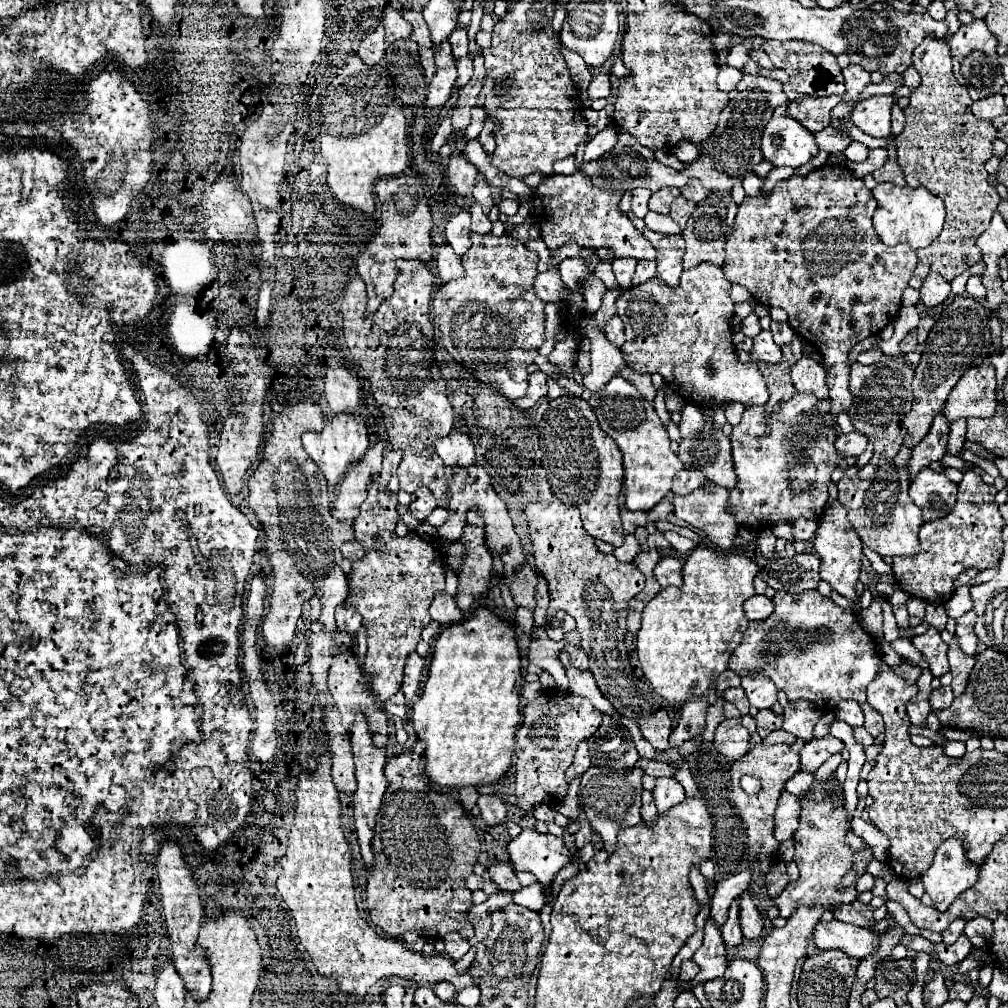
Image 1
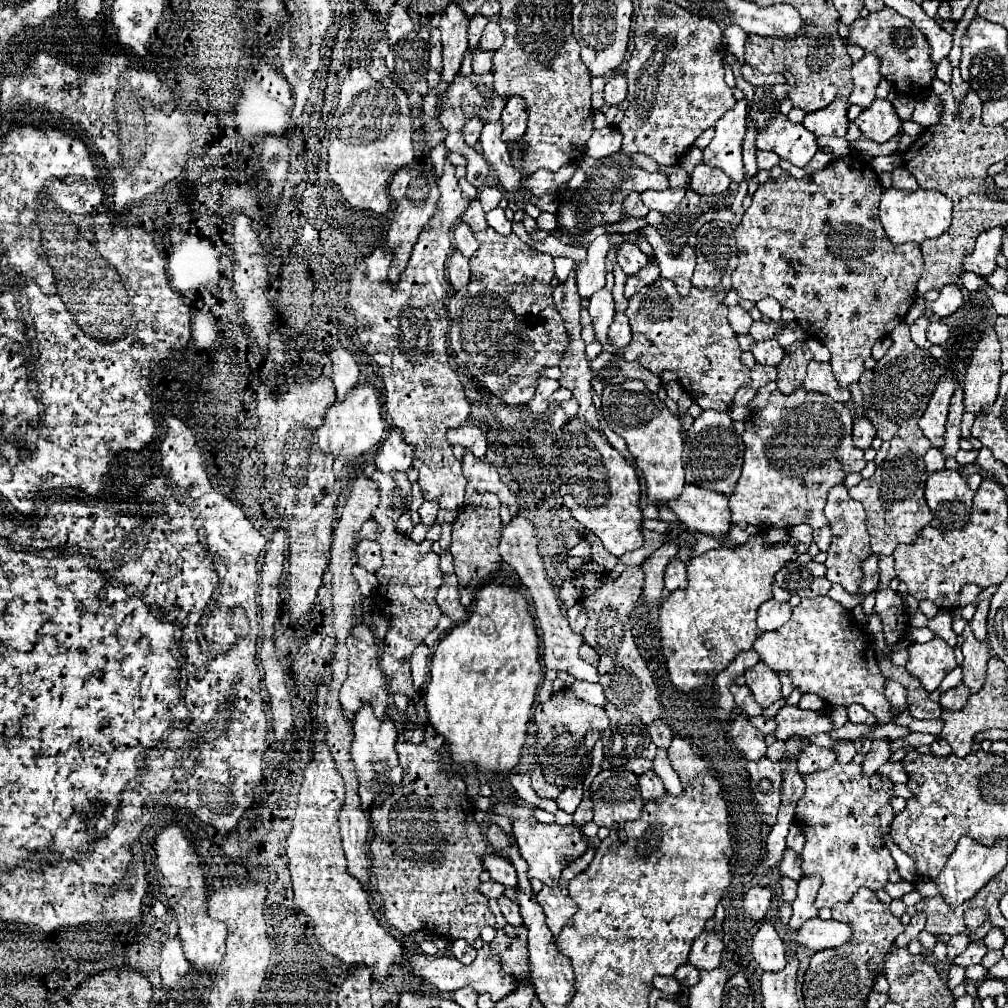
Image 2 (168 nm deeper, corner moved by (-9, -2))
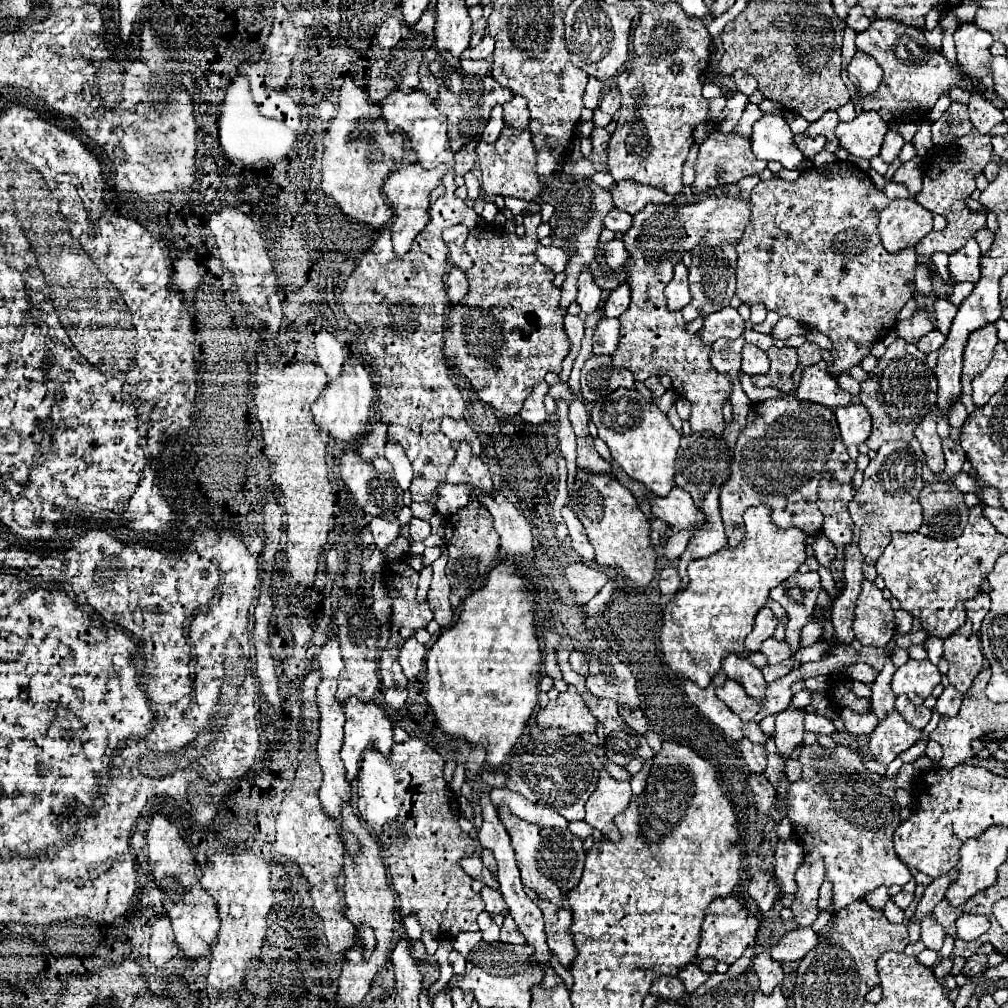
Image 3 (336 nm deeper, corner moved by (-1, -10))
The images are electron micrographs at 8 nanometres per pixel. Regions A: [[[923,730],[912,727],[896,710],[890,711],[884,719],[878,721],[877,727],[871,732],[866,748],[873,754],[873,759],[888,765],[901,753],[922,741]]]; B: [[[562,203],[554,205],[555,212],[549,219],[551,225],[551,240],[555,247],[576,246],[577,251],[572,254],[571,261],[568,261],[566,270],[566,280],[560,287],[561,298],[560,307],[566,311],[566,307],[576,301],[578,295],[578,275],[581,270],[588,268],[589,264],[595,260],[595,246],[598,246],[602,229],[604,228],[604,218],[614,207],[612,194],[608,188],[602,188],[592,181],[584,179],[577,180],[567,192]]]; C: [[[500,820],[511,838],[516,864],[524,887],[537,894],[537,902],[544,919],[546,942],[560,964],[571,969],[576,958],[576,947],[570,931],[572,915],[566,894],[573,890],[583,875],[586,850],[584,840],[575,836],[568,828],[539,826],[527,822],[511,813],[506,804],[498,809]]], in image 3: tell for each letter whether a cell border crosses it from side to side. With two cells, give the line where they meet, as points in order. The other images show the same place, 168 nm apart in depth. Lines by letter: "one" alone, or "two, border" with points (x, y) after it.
A: one
B: one
C: two, border (538, 902), (552, 902), (569, 909)

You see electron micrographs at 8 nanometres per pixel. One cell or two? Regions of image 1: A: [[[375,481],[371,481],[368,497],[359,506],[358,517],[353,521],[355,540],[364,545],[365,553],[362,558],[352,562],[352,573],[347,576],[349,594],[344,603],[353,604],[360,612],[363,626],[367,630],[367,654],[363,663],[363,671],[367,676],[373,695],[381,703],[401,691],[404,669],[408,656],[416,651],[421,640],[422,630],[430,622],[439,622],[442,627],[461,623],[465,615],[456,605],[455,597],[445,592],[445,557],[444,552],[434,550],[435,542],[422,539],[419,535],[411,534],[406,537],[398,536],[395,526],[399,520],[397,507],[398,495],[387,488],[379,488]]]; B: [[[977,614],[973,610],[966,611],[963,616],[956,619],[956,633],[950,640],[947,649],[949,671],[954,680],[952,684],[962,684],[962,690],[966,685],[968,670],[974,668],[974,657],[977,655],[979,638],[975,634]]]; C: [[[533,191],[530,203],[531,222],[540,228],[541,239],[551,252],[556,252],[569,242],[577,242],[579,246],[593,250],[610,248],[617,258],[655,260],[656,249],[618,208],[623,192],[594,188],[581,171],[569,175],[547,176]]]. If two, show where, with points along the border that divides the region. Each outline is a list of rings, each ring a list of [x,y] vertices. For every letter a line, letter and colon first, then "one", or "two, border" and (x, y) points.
A: two, border (443, 591), (439, 591), (429, 603), (428, 610), (432, 619)
B: two, border (956, 635), (959, 647), (967, 655), (974, 656)
C: one

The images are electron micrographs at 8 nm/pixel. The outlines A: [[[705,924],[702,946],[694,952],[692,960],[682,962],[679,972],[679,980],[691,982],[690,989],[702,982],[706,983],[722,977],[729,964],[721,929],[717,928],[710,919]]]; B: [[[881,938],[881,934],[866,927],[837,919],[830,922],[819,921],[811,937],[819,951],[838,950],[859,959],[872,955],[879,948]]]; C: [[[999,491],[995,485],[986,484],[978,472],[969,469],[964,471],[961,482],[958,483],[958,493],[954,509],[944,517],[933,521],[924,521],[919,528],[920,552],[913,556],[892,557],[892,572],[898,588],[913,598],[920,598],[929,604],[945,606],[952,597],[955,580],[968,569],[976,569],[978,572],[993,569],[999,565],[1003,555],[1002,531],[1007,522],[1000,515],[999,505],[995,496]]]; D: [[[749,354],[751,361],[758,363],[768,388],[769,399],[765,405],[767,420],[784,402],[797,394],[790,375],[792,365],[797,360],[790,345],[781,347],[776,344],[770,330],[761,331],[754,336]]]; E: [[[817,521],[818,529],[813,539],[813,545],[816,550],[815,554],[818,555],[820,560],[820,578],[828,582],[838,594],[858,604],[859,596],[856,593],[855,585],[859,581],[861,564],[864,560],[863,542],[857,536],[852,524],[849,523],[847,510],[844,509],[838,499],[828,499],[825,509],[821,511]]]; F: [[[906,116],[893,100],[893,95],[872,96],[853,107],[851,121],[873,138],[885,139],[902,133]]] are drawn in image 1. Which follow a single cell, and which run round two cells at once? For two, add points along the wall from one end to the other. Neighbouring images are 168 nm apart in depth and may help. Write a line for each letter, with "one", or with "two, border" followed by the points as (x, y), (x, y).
A: two, border (691, 960), (699, 967), (691, 981)
B: one
C: one
D: two, border (781, 347), (778, 361), (775, 363), (760, 361), (758, 363)
E: one
F: two, border (895, 102), (890, 110), (890, 127), (893, 133)

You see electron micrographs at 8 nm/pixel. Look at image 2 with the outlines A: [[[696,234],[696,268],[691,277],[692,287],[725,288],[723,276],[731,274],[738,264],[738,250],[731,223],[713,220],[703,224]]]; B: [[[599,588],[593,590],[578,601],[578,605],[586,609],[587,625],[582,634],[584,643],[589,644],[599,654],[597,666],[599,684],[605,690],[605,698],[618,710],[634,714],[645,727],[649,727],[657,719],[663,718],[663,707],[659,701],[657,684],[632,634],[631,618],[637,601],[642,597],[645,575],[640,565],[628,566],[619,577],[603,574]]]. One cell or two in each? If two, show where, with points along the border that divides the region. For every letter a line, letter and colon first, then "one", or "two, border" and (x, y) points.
A: one
B: one

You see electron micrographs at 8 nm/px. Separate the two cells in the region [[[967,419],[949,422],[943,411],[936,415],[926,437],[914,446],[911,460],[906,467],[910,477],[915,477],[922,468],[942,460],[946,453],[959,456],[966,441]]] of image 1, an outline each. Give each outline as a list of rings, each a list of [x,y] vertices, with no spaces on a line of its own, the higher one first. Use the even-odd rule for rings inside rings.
[[[940,411],[926,437],[914,446],[911,460],[906,467],[910,477],[915,477],[922,468],[929,467],[930,463],[940,461],[946,456],[948,437],[949,421],[944,417],[943,411]]]
[[[958,419],[949,422],[949,437],[947,453],[952,456],[959,456],[966,441],[967,419]]]

